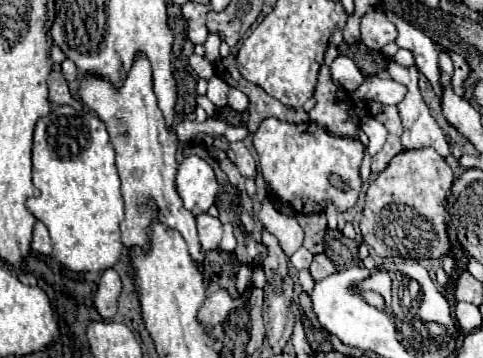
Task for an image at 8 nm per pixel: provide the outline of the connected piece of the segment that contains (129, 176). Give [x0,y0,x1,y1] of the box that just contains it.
[79,52,209,286]

